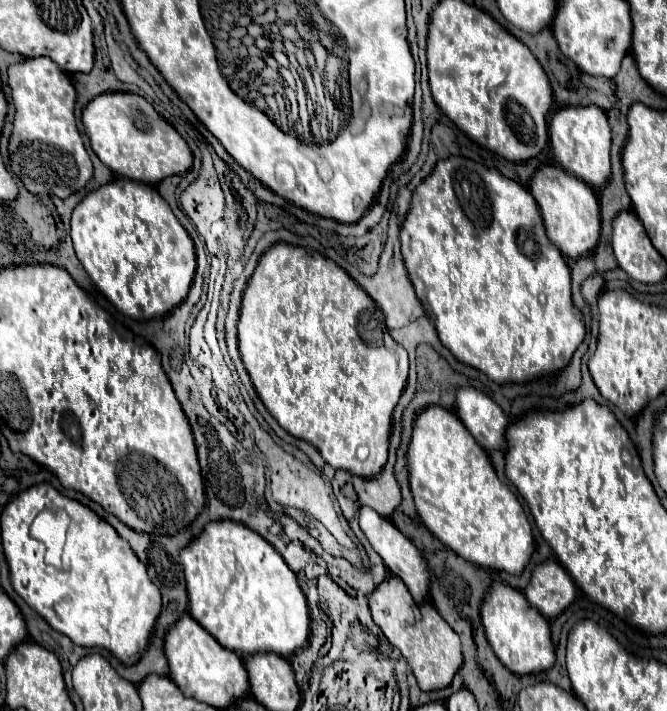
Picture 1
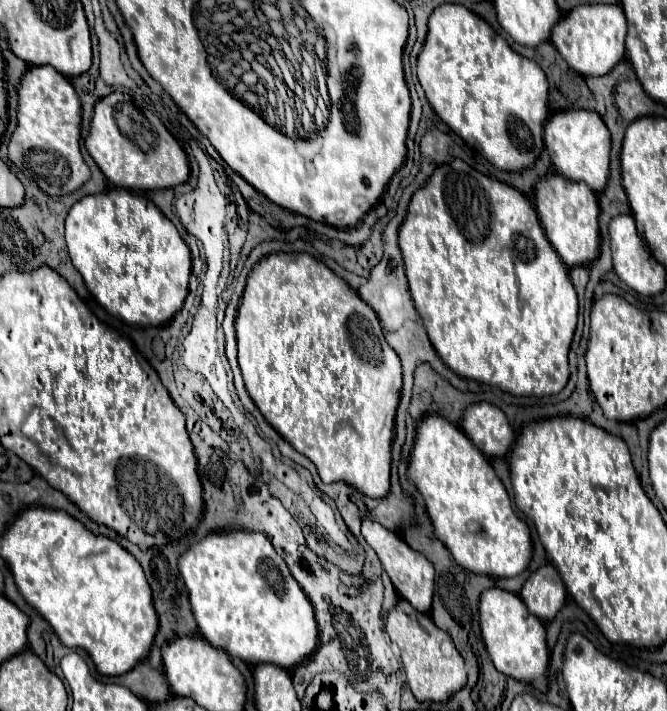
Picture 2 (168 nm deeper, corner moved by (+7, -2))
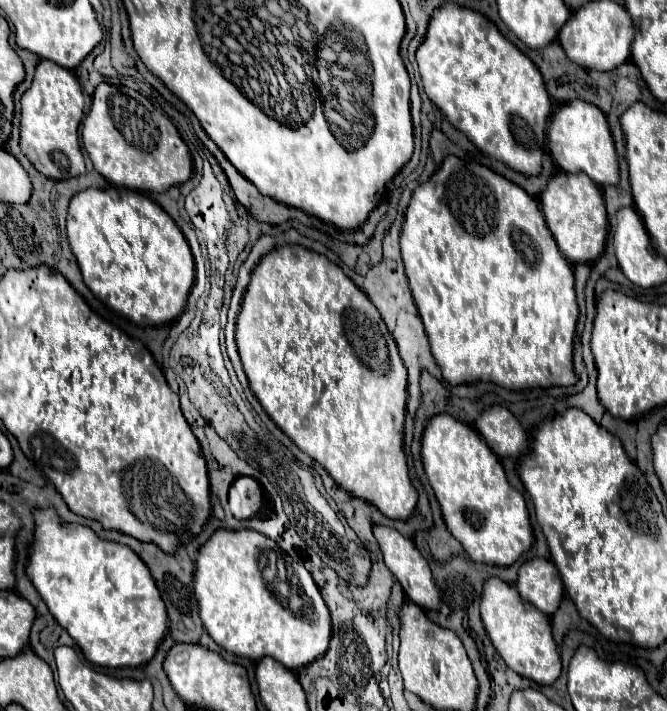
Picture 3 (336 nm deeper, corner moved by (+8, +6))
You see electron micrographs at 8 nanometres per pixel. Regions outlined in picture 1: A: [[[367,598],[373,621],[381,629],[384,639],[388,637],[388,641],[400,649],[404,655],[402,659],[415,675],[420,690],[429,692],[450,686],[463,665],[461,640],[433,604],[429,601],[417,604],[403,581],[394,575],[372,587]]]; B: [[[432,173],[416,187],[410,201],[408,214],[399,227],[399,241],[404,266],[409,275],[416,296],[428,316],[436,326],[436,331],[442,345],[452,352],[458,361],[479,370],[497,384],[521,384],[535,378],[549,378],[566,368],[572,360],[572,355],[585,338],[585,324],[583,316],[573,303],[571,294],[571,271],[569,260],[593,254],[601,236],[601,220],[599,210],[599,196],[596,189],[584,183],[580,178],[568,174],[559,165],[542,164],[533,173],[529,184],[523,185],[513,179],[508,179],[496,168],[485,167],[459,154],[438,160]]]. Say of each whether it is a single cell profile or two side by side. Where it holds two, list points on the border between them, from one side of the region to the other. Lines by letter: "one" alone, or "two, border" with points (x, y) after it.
A: one
B: two, border (527, 186), (539, 208), (547, 238), (569, 259)

